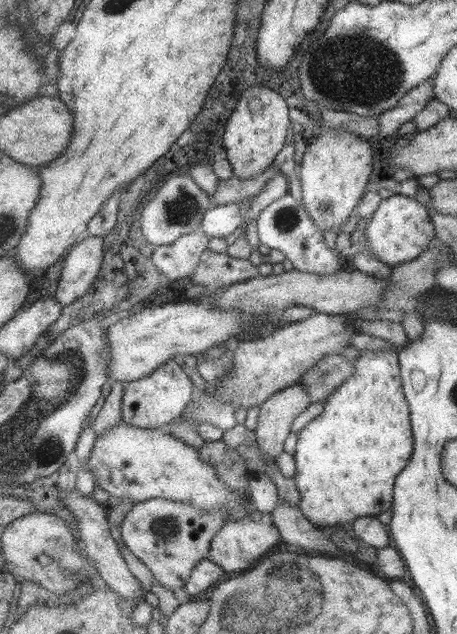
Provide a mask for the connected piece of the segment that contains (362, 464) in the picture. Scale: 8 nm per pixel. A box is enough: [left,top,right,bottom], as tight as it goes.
[294,350,413,528]

